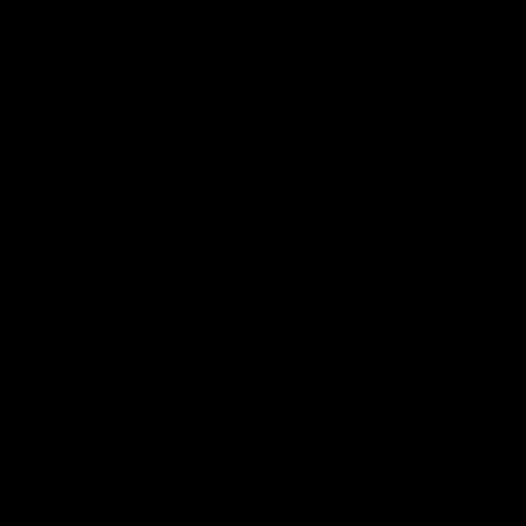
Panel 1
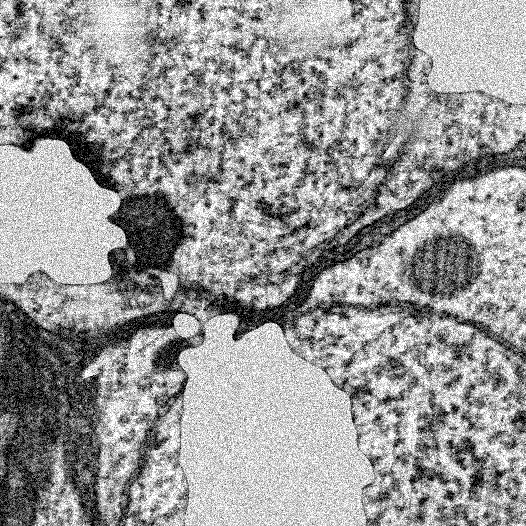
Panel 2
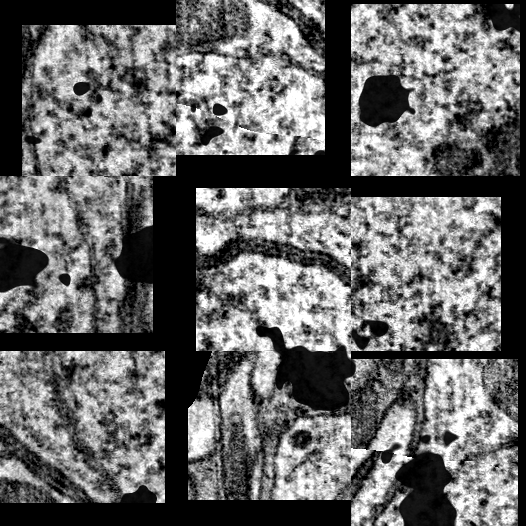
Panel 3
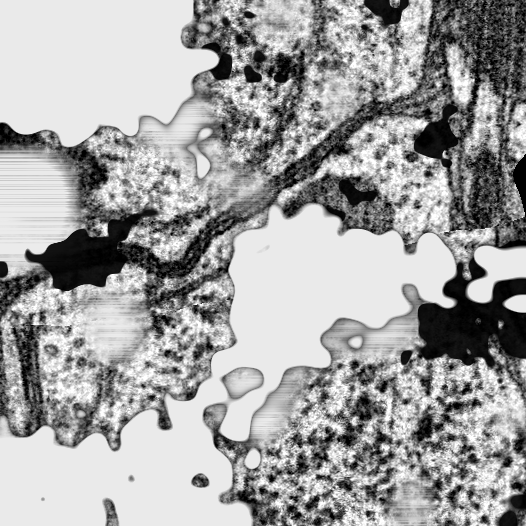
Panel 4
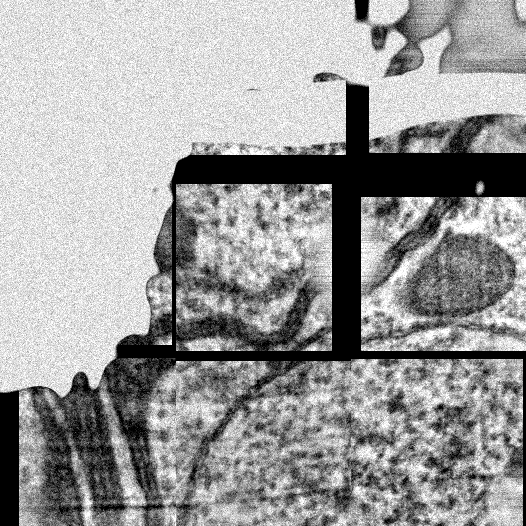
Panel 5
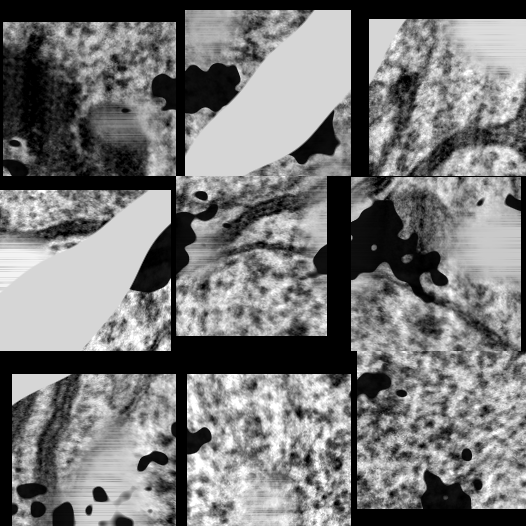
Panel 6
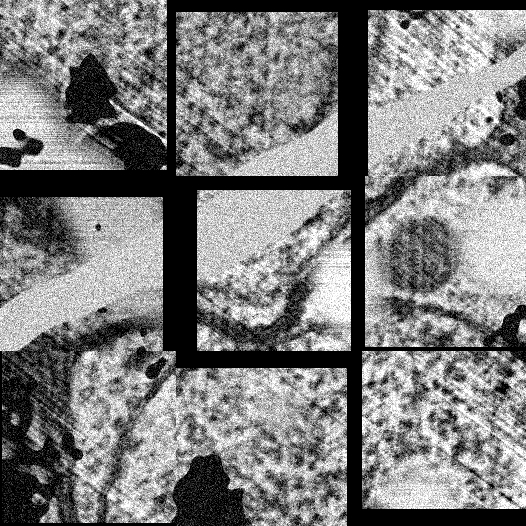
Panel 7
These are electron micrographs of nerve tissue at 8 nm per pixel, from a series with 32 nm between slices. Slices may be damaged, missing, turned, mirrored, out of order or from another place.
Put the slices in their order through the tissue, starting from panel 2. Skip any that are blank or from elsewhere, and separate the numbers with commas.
2, 7, 6, 5, 4, 3

